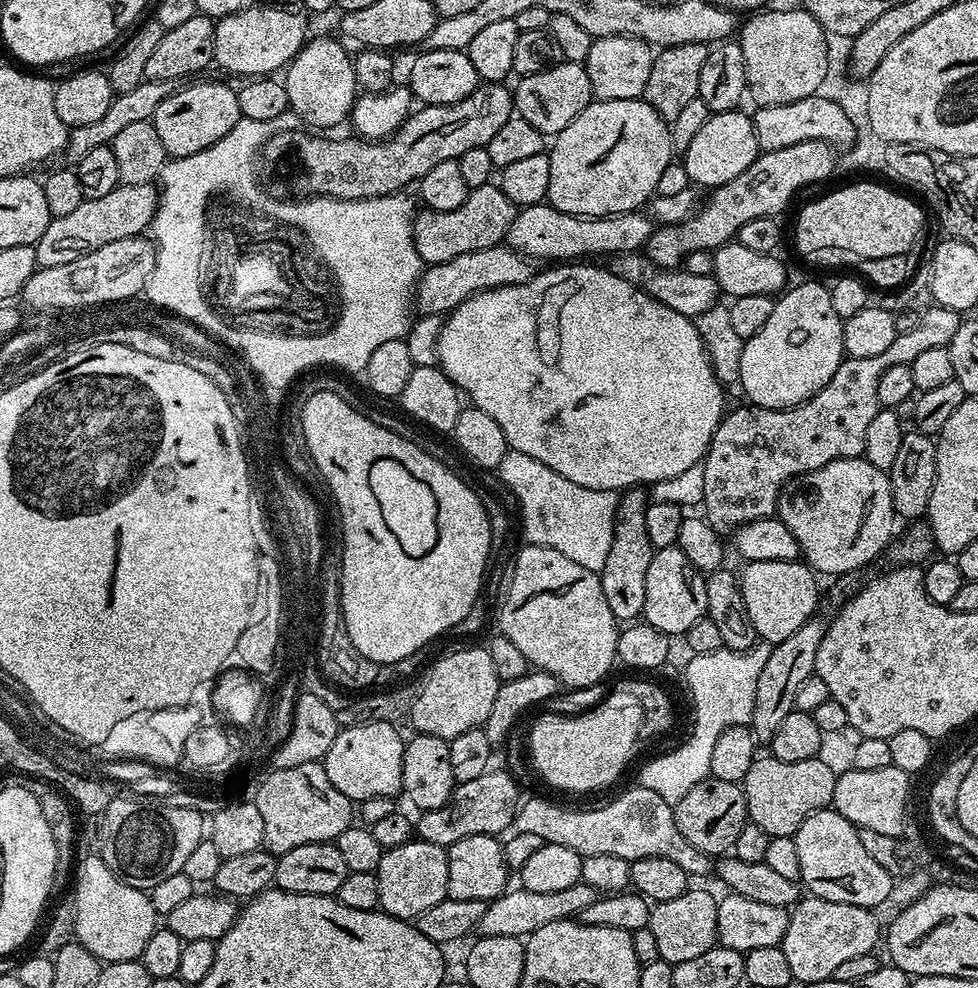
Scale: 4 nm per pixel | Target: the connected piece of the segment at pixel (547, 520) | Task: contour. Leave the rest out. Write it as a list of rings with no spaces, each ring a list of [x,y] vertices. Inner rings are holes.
[[[511,450],[502,458],[498,475],[520,503],[520,516],[524,519],[523,539],[527,543],[558,550],[558,554],[566,554],[566,558],[578,562],[578,566],[586,566],[586,570],[599,574],[602,566],[606,566],[606,554],[610,554],[610,542],[614,538],[616,510],[620,507],[620,496],[617,493],[578,486],[578,482],[570,482],[570,478],[562,478],[562,474],[550,470],[550,466],[530,458],[530,454]]]

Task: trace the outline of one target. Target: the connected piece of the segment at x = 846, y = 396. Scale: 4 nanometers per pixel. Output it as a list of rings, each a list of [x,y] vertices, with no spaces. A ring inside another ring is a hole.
[[[933,303],[916,317],[914,324],[909,324],[905,332],[897,332],[894,342],[890,342],[882,354],[874,354],[874,358],[846,358],[834,370],[834,378],[818,390],[806,402],[794,405],[793,408],[758,408],[743,406],[727,413],[720,425],[714,430],[712,441],[705,454],[702,465],[705,470],[705,496],[702,503],[703,515],[721,534],[731,533],[741,524],[757,520],[763,516],[776,516],[780,502],[780,491],[787,481],[803,472],[818,470],[818,466],[826,466],[826,462],[834,462],[842,458],[863,457],[866,446],[866,426],[874,414],[881,410],[878,402],[878,380],[890,366],[910,364],[918,354],[935,348],[947,348],[958,330],[961,313],[950,310],[946,306]]]

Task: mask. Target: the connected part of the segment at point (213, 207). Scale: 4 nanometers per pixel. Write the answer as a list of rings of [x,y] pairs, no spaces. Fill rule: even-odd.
[[[292,114],[279,116],[270,122],[254,122],[242,118],[232,127],[230,134],[220,138],[214,146],[208,146],[206,150],[200,150],[198,154],[186,158],[169,159],[158,177],[160,206],[156,209],[150,229],[158,247],[156,265],[146,285],[147,299],[168,313],[184,312],[184,319],[191,320],[223,344],[228,340],[232,344],[240,343],[256,368],[259,368],[272,384],[295,381],[299,372],[304,372],[315,364],[333,364],[334,367],[345,368],[348,372],[363,373],[366,362],[370,362],[370,357],[373,356],[374,350],[378,350],[378,346],[407,337],[414,319],[416,283],[419,282],[422,271],[422,261],[416,243],[412,240],[412,221],[416,218],[418,204],[415,199],[412,201],[408,194],[395,192],[393,196],[379,196],[369,200],[333,200],[331,196],[282,200],[266,191],[258,179],[258,150],[263,148],[264,143],[275,132],[295,129],[297,124],[297,117]]]

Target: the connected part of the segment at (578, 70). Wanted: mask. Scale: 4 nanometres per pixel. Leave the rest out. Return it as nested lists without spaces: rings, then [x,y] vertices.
[[[561,62],[550,70],[542,70],[538,74],[529,76],[520,76],[517,81],[517,84],[514,84],[515,111],[526,122],[530,122],[530,126],[534,126],[534,130],[543,132],[548,138],[555,137],[557,132],[566,130],[566,126],[570,126],[570,122],[574,122],[574,118],[578,118],[578,114],[582,114],[582,110],[586,110],[586,106],[591,104],[594,99],[588,72],[580,62]]]

